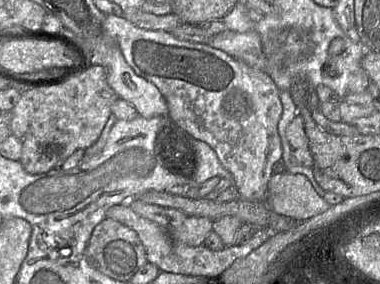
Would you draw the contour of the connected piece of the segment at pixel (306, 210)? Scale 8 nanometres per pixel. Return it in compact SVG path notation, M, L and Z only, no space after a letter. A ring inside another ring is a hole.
M273 174L268 183L266 204L274 212L303 221L324 213L330 205L302 174Z

